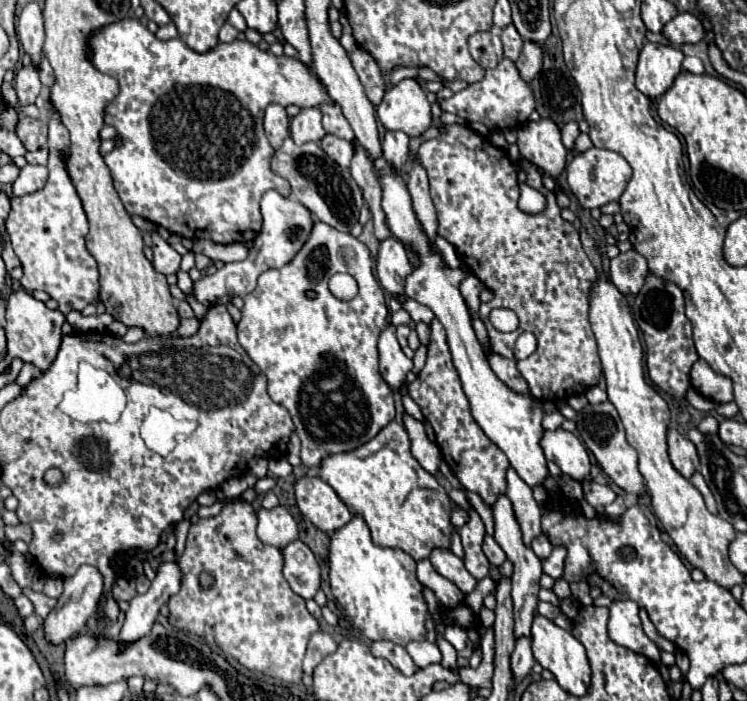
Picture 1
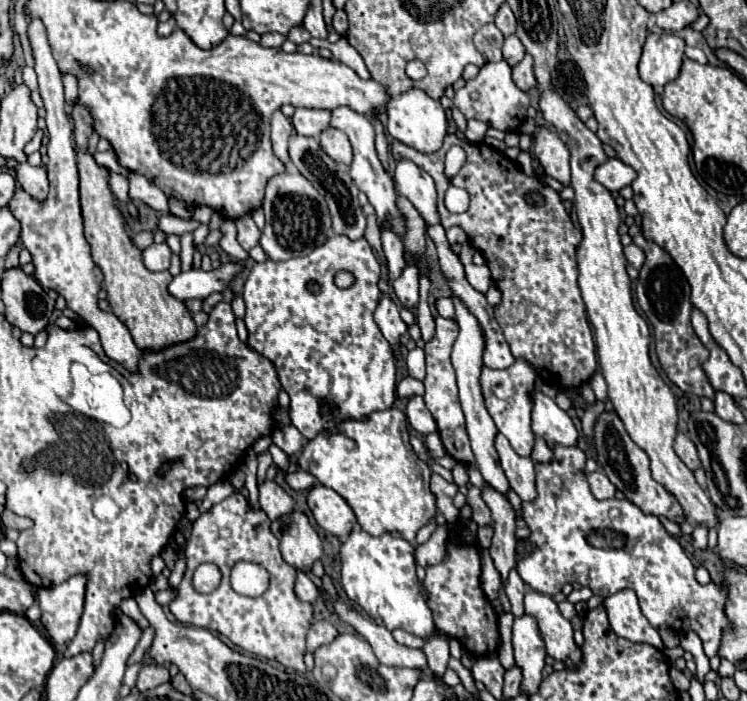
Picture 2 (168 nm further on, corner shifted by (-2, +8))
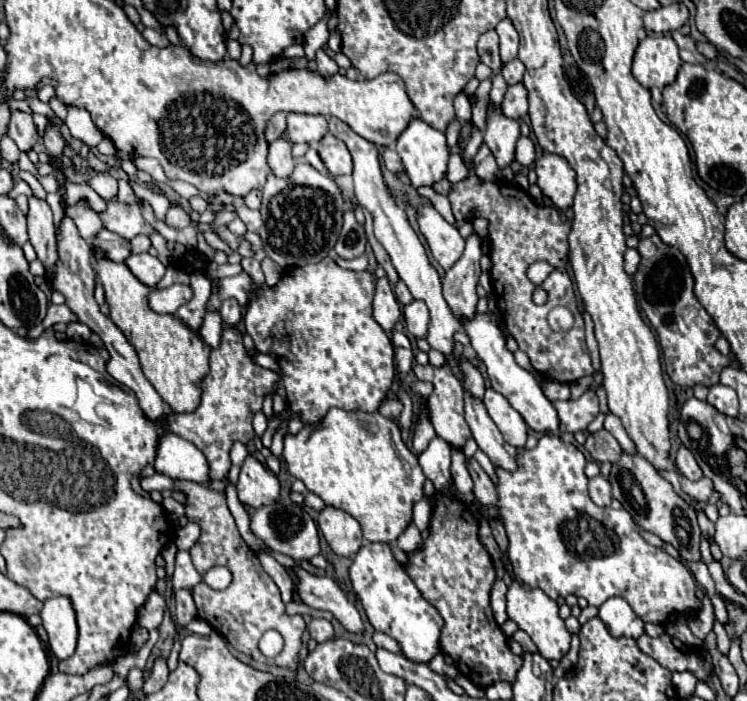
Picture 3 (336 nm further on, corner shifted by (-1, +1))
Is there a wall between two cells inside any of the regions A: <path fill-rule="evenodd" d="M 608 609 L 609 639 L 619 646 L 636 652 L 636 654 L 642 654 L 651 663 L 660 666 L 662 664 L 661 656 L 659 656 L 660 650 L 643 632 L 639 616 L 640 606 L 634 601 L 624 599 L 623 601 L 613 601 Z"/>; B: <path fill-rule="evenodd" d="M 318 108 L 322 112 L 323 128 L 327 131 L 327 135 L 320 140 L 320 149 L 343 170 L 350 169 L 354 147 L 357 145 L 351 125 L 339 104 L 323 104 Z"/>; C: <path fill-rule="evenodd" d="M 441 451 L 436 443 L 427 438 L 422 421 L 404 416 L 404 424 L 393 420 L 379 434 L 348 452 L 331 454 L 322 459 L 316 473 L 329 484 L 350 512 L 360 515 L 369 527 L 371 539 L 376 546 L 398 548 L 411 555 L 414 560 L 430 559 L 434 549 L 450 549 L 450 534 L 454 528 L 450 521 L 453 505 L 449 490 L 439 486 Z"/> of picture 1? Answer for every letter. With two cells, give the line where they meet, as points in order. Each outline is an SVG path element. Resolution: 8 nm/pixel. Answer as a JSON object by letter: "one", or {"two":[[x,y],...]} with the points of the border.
{"A":"one","B":{"two":[[327,133],[332,133],[354,146]]},"C":{"two":[[403,424],[410,442],[410,454],[427,471],[437,476]]}}

